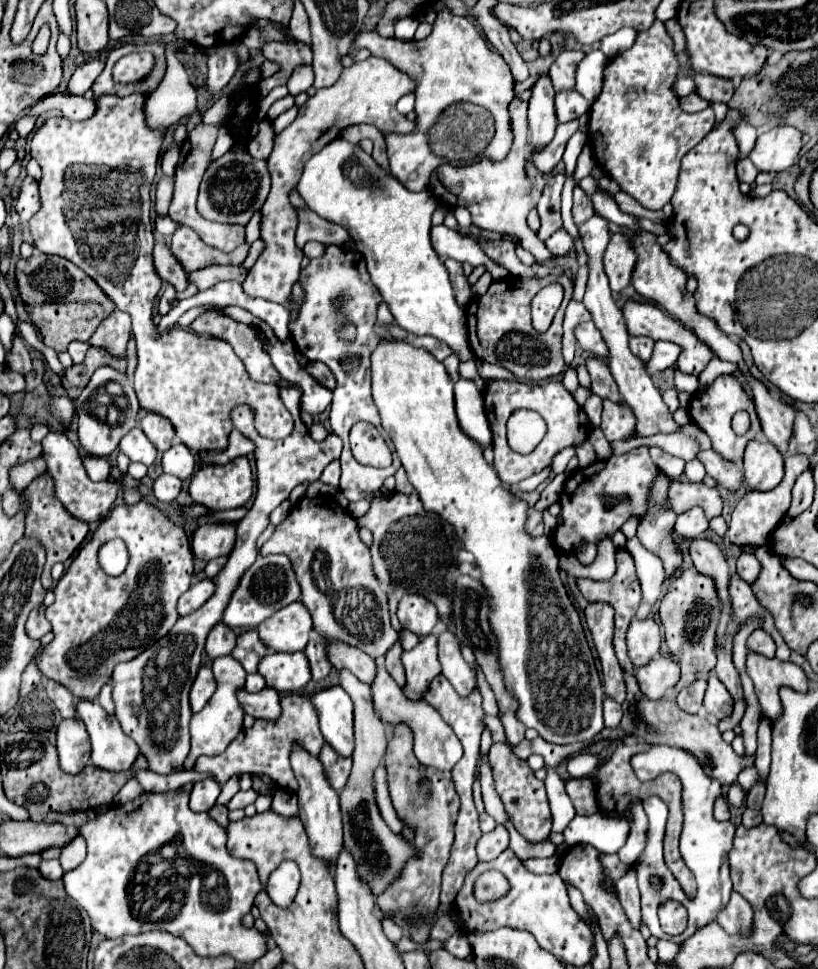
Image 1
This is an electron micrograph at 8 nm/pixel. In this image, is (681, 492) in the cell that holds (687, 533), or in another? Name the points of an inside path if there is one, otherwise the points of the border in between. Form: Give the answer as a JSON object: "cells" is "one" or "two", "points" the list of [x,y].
{"cells":"two","points":[[677,516],[689,511],[692,507],[698,506],[704,509],[709,520]]}

